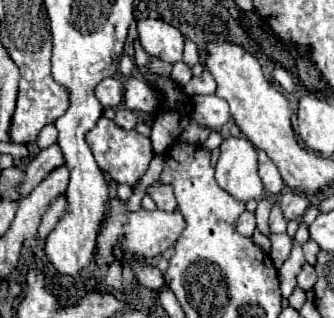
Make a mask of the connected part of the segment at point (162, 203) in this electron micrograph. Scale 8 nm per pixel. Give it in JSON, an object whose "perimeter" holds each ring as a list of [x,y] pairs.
{"perimeter":[[[155,183],[155,185],[149,187],[149,195],[155,199],[155,203],[157,203],[157,207],[161,211],[169,211],[171,213],[171,211],[177,209],[177,201],[175,201],[175,195],[171,193],[169,185]]]}

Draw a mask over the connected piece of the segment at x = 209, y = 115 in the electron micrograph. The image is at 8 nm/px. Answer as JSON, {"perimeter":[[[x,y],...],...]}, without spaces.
{"perimeter":[[[195,95],[191,117],[213,131],[219,131],[231,119],[231,113],[225,99],[217,95]]]}

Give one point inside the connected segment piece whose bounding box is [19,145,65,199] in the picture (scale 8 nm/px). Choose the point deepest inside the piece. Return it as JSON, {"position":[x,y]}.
{"position":[50,158]}

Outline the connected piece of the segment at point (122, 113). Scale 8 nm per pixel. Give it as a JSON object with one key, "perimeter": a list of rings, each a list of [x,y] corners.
{"perimeter":[[[121,107],[121,109],[117,111],[117,115],[115,115],[113,121],[115,121],[115,125],[121,127],[121,129],[135,129],[135,125],[137,125],[135,113],[131,113],[131,111],[125,109],[125,107]]]}

